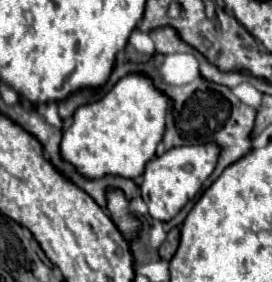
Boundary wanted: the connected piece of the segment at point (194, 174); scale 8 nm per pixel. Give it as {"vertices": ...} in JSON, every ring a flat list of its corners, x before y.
{"vertices":[[212,143,208,145,184,145,184,147,174,147,166,151,160,157,154,157,142,175,142,185,140,193,144,203,148,205,148,213,152,219,158,221,170,221,194,195,200,191,202,183,208,179,208,175,216,167,220,149]]}

